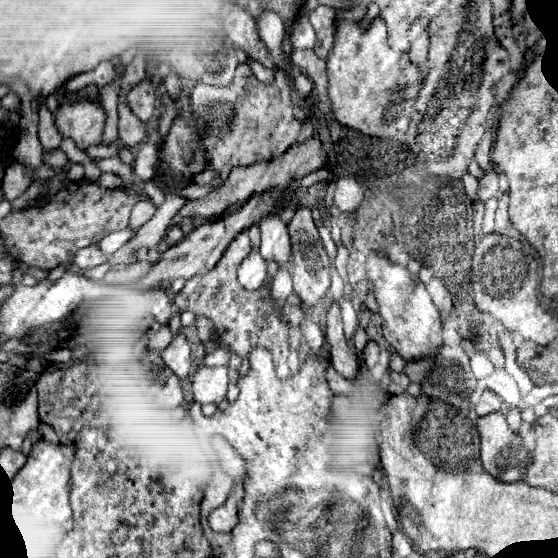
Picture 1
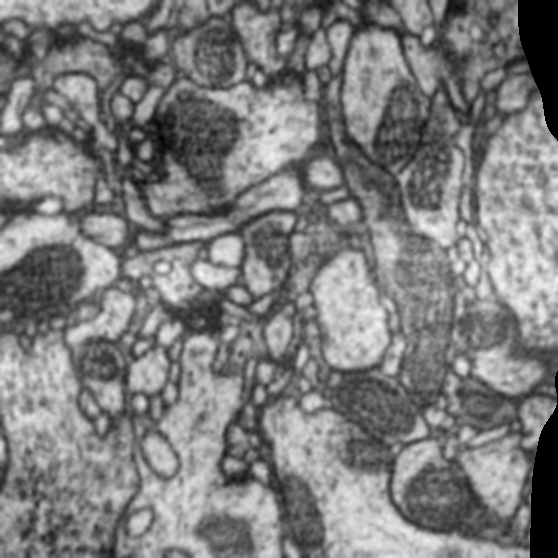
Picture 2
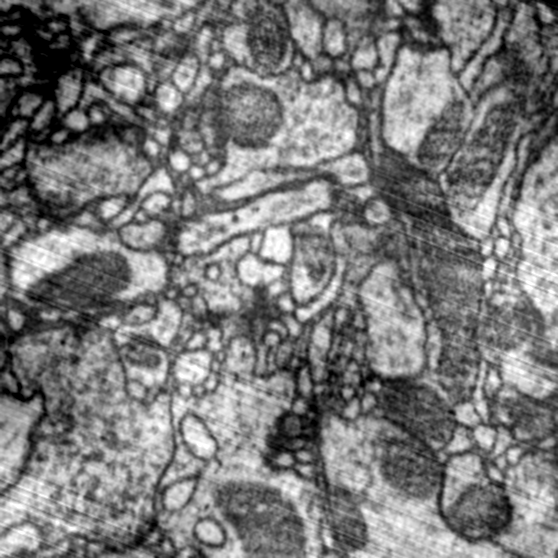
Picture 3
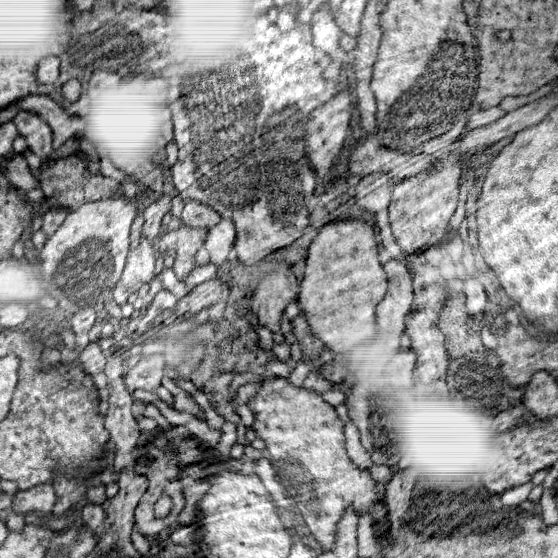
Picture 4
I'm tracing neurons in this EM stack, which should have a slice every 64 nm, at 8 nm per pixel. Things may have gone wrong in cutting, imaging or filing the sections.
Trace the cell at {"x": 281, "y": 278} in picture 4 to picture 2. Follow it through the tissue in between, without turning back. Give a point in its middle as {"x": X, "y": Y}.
{"x": 278, "y": 331}

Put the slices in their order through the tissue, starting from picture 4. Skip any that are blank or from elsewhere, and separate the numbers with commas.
4, 2, 3, 1

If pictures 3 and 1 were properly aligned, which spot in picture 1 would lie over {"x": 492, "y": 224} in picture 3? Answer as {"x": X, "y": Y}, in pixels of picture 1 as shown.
{"x": 476, "y": 167}

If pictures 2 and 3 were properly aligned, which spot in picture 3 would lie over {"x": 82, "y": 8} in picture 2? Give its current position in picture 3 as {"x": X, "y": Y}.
{"x": 130, "y": 1}

